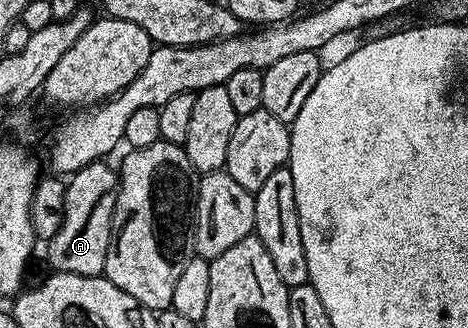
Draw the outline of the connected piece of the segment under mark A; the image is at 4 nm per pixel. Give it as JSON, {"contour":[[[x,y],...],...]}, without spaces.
{"contour":[[[107,162],[86,164],[67,180],[65,218],[61,230],[46,245],[47,260],[55,272],[102,276],[111,245],[111,227],[119,193],[119,173]]]}

